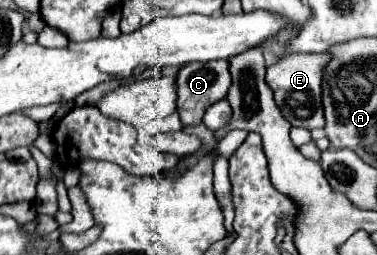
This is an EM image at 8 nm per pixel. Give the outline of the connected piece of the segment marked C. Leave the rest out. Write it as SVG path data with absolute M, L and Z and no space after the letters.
M214 60L208 64L192 62L178 70L178 114L184 126L196 126L202 124L204 112L208 106L212 106L218 100L224 100L230 88L230 72L228 72L228 60Z

